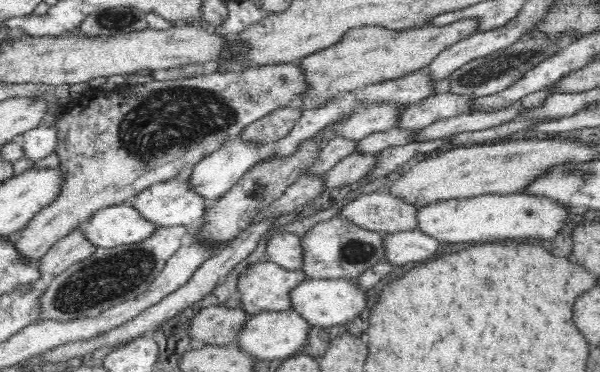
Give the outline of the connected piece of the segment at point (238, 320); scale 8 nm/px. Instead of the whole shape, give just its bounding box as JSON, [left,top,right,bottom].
[188,305,248,345]

